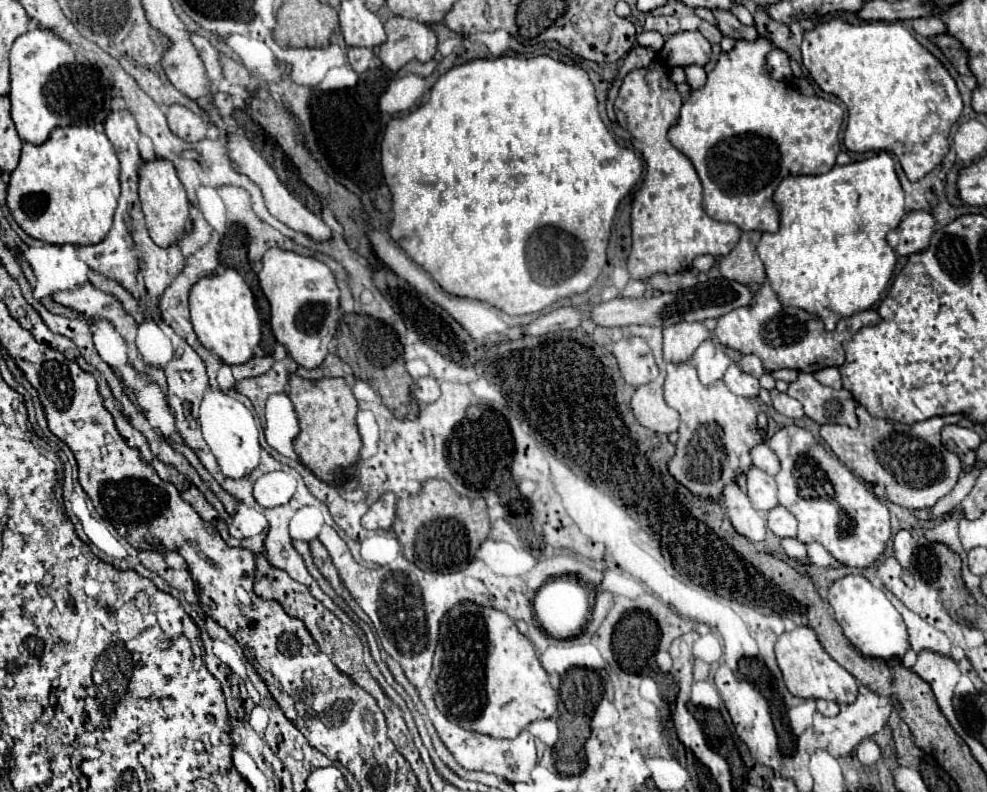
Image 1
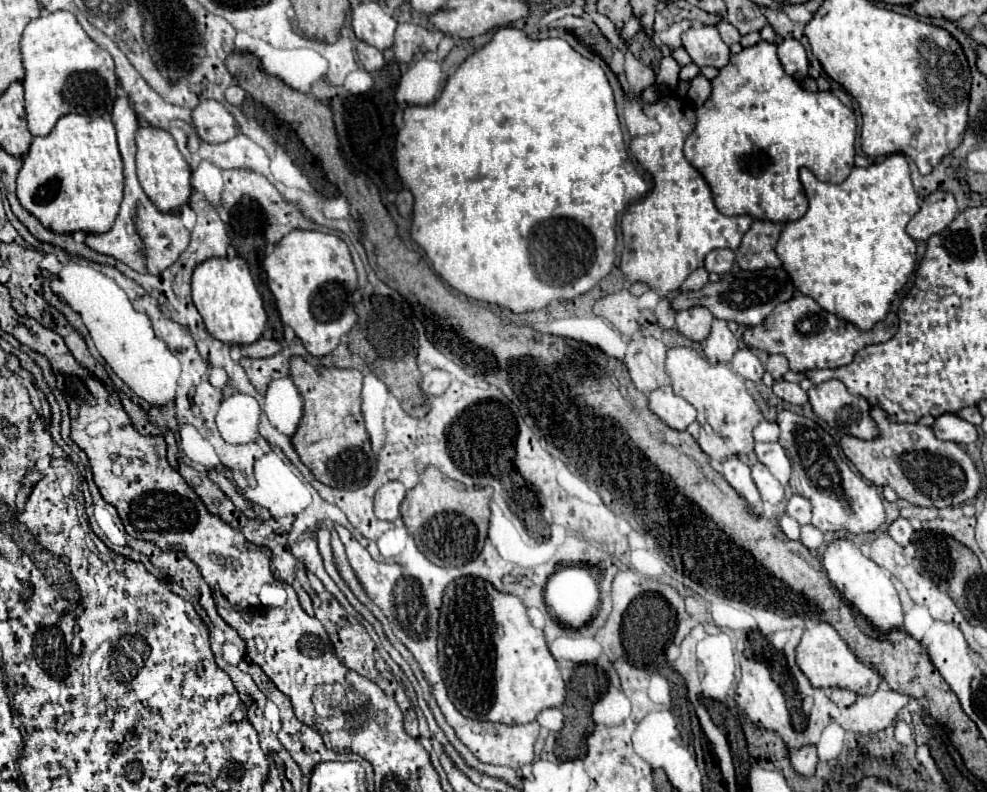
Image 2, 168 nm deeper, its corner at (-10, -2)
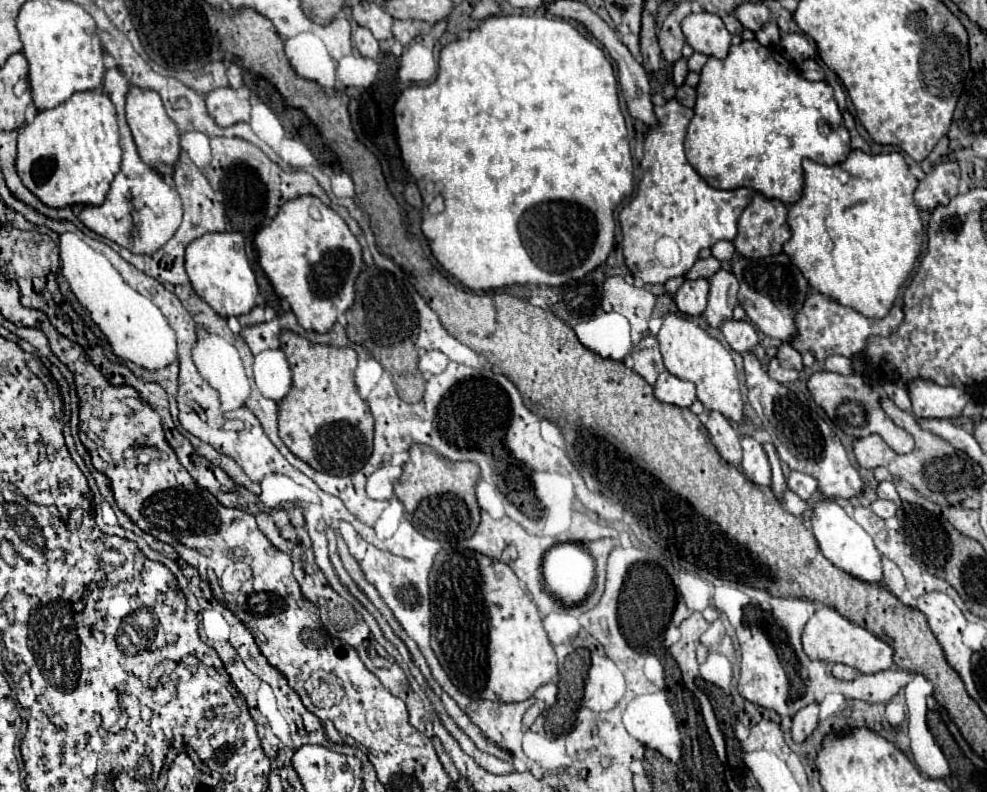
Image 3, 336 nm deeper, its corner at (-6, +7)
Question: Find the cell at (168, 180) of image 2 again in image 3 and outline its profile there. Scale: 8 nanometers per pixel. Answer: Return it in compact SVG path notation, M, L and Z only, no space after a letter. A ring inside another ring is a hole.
M132 87L126 97L126 111L128 111L128 125L142 161L146 161L146 165L150 165L152 169L156 169L160 163L174 167L180 155L180 133L174 121L166 115L160 95L156 91L142 91L138 87Z

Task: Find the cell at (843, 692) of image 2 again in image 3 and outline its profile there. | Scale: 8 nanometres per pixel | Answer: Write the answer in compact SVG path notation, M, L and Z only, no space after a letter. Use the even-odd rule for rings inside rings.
M842 663L832 665L830 673L840 681L854 681L854 677L856 677L856 671L852 667L848 667L848 665L842 665Z

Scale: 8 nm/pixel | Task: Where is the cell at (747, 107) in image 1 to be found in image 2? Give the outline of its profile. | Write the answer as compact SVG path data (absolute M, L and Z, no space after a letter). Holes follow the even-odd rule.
M760 40L756 46L744 48L740 54L732 54L730 62L724 68L720 68L718 76L712 80L712 94L696 110L696 128L686 138L684 156L704 176L704 180L708 182L708 186L712 190L714 204L718 206L718 210L722 210L722 214L730 214L730 216L734 216L734 214L750 214L752 218L762 218L762 220L770 220L770 222L792 222L792 220L802 218L806 214L806 210L808 210L808 200L806 200L806 194L804 194L804 186L802 186L802 182L798 178L800 168L808 168L816 178L832 182L832 184L844 182L848 178L850 170L854 168L854 156L856 156L854 140L856 140L856 118L854 118L854 112L848 106L844 106L832 92L808 92L808 90L804 90L794 78L790 78L784 72L782 64L778 60L778 54L776 54L776 44Z

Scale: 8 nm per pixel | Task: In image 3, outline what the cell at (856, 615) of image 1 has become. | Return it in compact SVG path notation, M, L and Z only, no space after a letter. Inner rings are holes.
M822 499L818 503L818 507L812 511L812 529L820 551L832 565L872 585L878 585L882 581L882 555L876 549L872 537L836 501Z

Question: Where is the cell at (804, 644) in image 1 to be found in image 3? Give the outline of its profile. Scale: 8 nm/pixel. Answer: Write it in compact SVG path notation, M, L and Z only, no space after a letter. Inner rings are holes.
M820 607L806 623L802 633L802 645L804 653L812 661L824 661L824 663L844 663L848 667L854 667L860 673L878 673L892 667L892 647L872 635L868 629L858 627L838 615L834 609Z

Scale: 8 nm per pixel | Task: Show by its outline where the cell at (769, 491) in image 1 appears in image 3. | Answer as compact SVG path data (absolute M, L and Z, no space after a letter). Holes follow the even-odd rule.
M742 437L742 473L756 485L770 485L770 463L762 445L754 437Z

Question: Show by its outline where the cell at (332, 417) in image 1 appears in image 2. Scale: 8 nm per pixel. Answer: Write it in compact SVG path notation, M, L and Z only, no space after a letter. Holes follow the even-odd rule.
M300 356L290 358L290 376L302 394L304 400L304 414L302 420L292 436L292 446L300 458L300 462L314 474L314 478L326 486L356 490L368 484L368 480L376 474L376 454L370 448L370 438L364 428L362 418L362 374L356 368L326 368L326 366L312 366Z

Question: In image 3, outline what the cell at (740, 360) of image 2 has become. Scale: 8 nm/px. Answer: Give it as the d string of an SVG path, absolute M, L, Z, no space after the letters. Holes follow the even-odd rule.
M726 321L722 325L722 333L728 341L728 345L738 351L740 355L750 353L758 345L758 333L752 323L748 321Z

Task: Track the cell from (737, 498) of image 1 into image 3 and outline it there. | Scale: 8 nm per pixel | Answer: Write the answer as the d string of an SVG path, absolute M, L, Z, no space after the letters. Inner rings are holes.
M710 413L706 419L706 429L720 457L730 465L740 467L742 447L740 447L740 437L734 431L734 427L720 413Z

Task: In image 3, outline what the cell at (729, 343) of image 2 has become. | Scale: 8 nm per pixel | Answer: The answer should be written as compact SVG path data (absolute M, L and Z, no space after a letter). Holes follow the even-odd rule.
M720 269L710 279L710 295L704 317L712 329L718 329L722 327L724 321L732 319L732 309L736 307L736 293L738 293L738 281L732 273Z

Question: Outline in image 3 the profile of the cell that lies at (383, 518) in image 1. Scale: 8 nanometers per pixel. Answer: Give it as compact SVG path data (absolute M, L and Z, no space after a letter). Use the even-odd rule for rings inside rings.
M384 465L378 471L374 471L366 483L368 497L380 499L380 501L392 499L394 497L394 485L398 483L400 475L402 475L402 467L396 467L396 465Z

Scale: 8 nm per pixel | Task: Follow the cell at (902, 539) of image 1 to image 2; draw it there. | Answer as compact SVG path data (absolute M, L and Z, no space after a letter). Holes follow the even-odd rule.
M896 518L894 522L888 524L888 534L902 546L910 544L910 538L914 534L914 528L910 526L910 522L906 518Z

